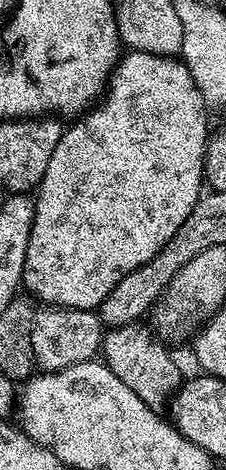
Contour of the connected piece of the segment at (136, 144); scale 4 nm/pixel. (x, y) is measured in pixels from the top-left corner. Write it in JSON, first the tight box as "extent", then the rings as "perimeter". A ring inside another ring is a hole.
{"extent":[21,51,209,310],"perimeter":[[[134,51],[120,56],[119,63],[112,69],[111,79],[98,104],[88,109],[78,119],[72,120],[64,128],[57,147],[53,147],[49,167],[45,167],[43,181],[34,194],[35,214],[32,221],[32,233],[29,235],[27,261],[24,263],[21,285],[24,290],[27,288],[32,293],[30,296],[36,302],[39,300],[39,303],[44,306],[60,309],[98,310],[121,279],[125,279],[131,272],[137,271],[143,264],[149,263],[173,239],[173,235],[176,235],[181,223],[193,211],[194,205],[199,201],[205,189],[203,165],[209,134],[207,112],[209,112],[209,106],[204,101],[193,75],[182,60]]]}

